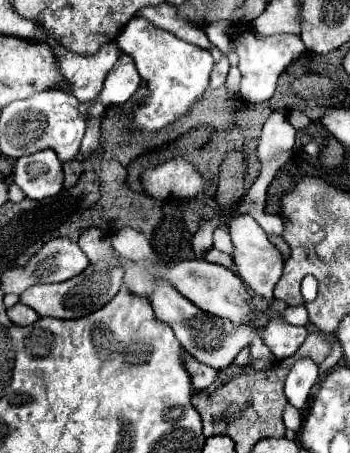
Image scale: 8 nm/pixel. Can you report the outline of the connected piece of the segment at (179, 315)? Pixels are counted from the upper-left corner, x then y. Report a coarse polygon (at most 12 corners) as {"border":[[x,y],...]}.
{"border":[[170,284],[154,316],[182,348],[216,370],[230,366],[254,328],[202,312]]}

